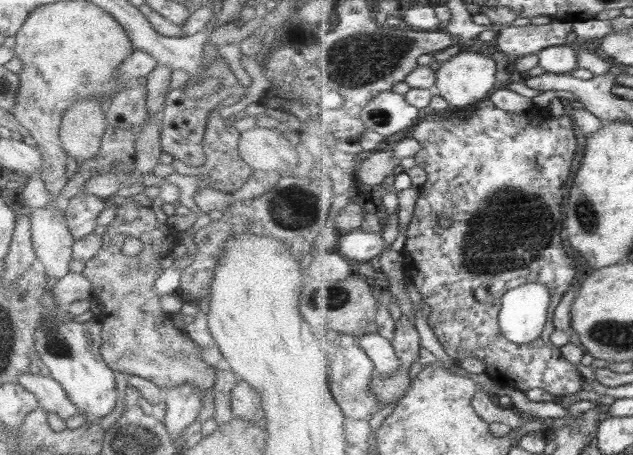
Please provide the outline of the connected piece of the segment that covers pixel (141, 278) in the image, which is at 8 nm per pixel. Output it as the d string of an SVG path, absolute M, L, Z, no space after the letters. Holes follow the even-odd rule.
M124 197L124 201L115 207L115 218L107 224L107 229L100 236L102 243L99 250L83 262L81 272L91 283L91 299L98 300L103 306L97 318L101 326L100 357L112 371L144 378L160 389L190 384L202 397L212 387L216 370L201 359L200 348L183 331L171 325L171 315L162 313L160 296L152 289L155 279L162 271L159 260L169 254L171 246L175 244L177 231L167 226L165 221L160 224L150 207L139 205L129 197ZM128 238L137 238L141 242L142 247L137 256L125 256L121 252L121 245Z

